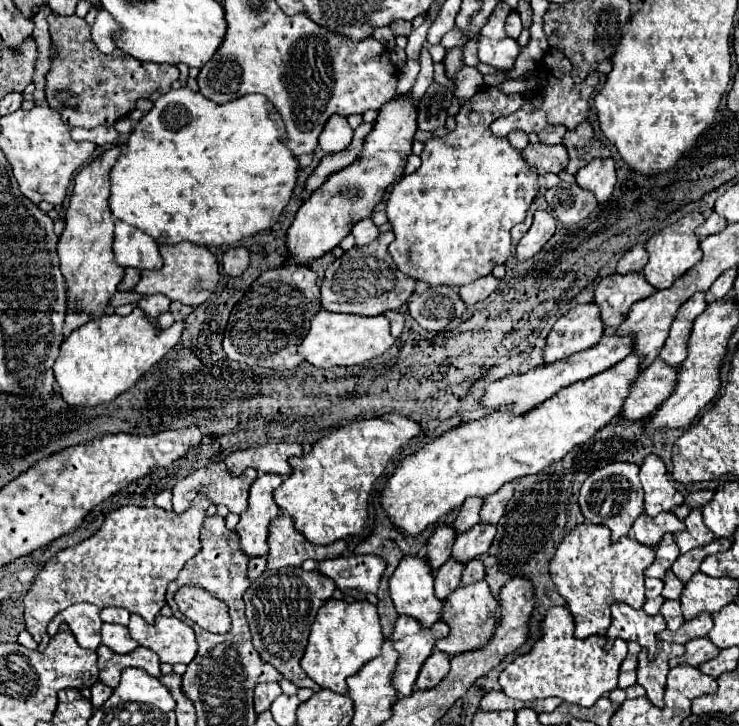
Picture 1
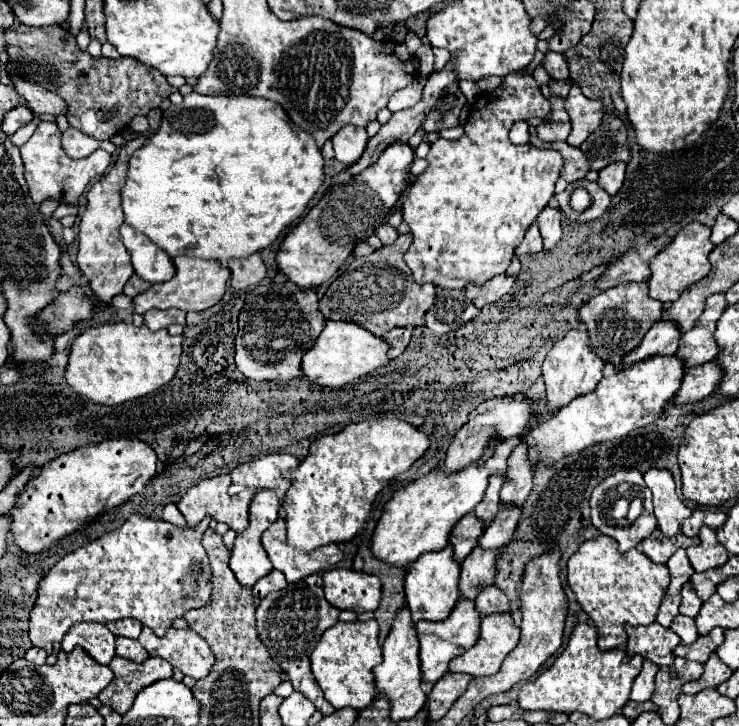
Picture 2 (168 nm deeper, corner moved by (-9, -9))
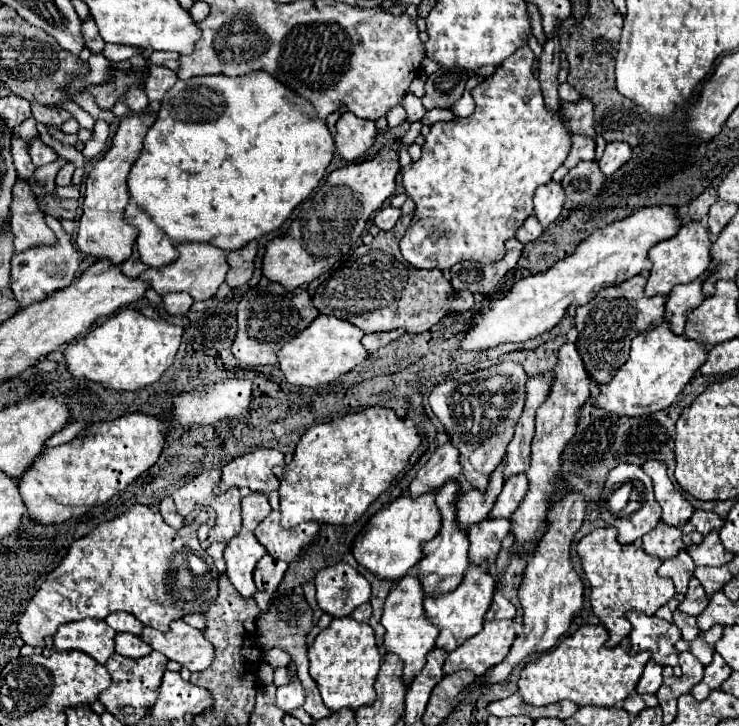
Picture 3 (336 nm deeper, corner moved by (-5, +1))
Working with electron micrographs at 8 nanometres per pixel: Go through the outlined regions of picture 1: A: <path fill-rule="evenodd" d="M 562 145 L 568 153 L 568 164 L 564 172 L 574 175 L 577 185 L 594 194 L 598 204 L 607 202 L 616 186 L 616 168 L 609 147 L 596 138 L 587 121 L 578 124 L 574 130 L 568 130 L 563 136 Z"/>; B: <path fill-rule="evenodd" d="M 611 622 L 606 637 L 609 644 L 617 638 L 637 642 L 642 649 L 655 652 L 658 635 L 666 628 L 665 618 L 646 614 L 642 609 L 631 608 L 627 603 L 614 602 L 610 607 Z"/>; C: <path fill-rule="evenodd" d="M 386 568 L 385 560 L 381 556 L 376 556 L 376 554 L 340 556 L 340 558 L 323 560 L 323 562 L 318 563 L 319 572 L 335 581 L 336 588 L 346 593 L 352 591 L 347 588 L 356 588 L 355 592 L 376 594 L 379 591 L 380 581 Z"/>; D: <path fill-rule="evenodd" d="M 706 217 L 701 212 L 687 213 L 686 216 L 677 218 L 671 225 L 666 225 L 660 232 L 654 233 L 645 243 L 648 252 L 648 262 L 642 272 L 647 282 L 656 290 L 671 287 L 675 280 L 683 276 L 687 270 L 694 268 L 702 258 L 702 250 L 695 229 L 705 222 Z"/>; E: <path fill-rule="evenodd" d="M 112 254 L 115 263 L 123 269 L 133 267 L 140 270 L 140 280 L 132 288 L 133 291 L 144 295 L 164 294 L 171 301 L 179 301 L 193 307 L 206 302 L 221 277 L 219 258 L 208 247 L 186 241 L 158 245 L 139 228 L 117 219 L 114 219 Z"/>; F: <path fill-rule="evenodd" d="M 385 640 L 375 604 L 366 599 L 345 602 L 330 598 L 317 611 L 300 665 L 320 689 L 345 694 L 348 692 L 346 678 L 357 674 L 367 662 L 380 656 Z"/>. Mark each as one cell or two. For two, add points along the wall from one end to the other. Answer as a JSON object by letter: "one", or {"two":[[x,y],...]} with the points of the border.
{"A":{"two":[[610,157],[593,158],[576,175]]},"B":"one","C":"one","D":"one","E":{"two":[[160,245],[159,252],[162,266],[157,269],[143,268],[140,271]]},"F":"one"}

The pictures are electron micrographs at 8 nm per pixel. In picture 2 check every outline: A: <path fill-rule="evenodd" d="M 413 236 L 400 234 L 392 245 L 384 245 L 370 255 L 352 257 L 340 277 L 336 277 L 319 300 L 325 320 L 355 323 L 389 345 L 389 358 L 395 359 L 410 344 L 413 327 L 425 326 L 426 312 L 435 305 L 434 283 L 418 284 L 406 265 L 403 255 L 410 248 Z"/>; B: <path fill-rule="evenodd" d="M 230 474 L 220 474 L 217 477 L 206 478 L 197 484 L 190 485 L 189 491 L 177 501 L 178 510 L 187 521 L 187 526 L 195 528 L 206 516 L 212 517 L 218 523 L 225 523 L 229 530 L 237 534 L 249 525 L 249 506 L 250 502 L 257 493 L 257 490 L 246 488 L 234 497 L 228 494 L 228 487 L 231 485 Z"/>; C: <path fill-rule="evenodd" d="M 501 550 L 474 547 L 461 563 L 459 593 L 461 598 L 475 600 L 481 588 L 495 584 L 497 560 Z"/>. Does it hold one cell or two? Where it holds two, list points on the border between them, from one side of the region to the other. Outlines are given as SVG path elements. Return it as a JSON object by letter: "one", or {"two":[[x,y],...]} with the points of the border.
{"A":{"two":[[412,328],[410,326],[396,326],[388,330],[383,337]]},"B":"one","C":"one"}

